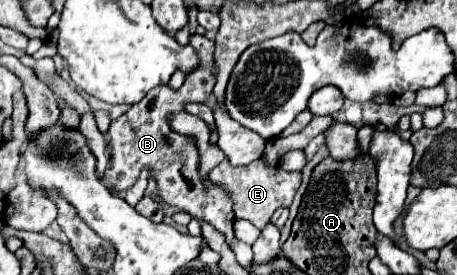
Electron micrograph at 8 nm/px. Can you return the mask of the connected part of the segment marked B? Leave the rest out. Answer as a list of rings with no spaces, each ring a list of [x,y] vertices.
[[[193,33],[189,45],[195,49],[201,65],[197,65],[193,73],[185,75],[185,83],[179,89],[173,89],[169,85],[157,85],[139,103],[131,105],[127,113],[111,121],[107,129],[111,157],[105,169],[105,183],[107,187],[125,193],[129,187],[135,185],[141,171],[147,169],[149,177],[153,177],[157,183],[157,199],[161,203],[183,209],[197,219],[209,221],[215,229],[219,229],[227,237],[227,243],[231,243],[231,239],[235,237],[233,233],[235,213],[233,213],[231,193],[223,185],[215,185],[213,181],[209,181],[209,177],[201,177],[199,163],[197,163],[197,155],[199,155],[197,141],[193,137],[179,135],[169,127],[169,117],[173,113],[185,113],[187,103],[205,103],[215,87],[213,41]]]

